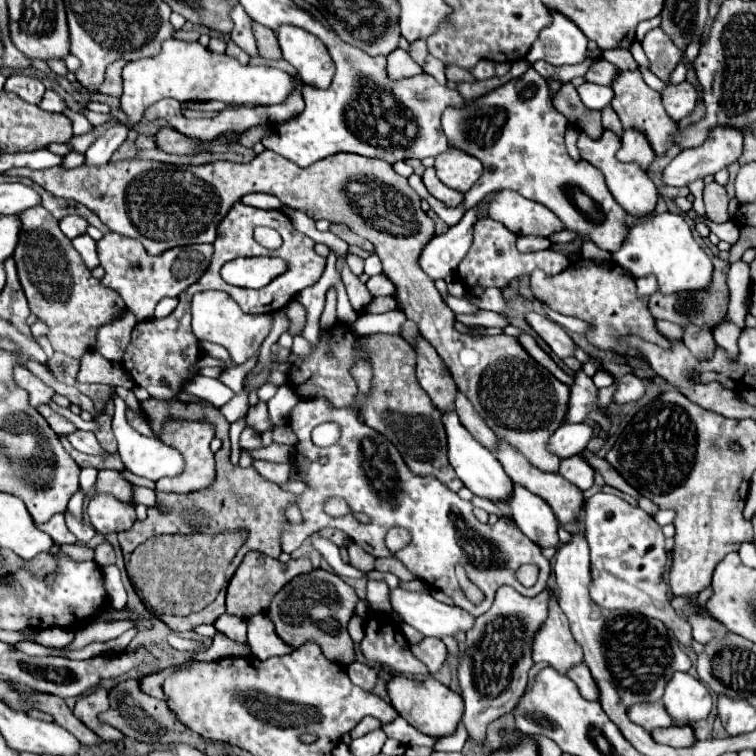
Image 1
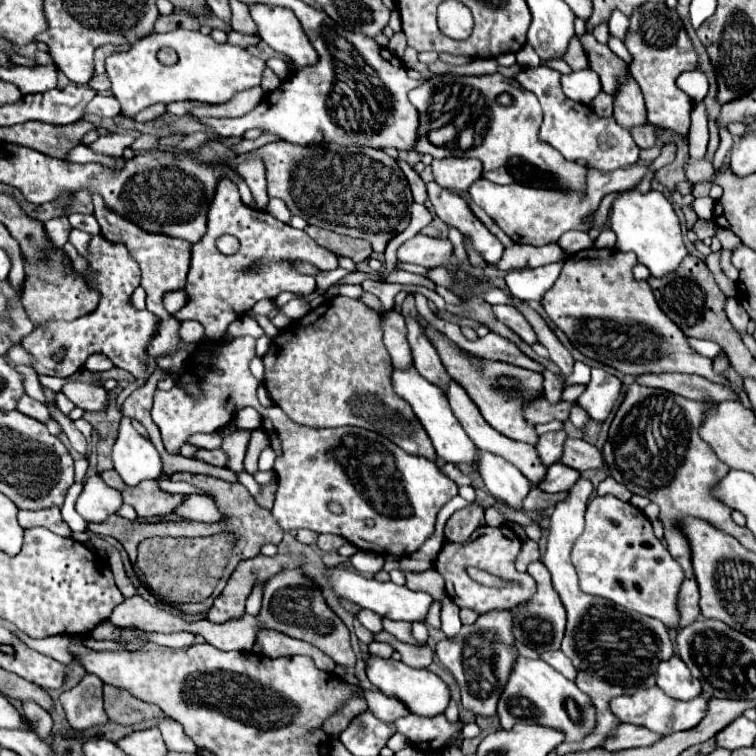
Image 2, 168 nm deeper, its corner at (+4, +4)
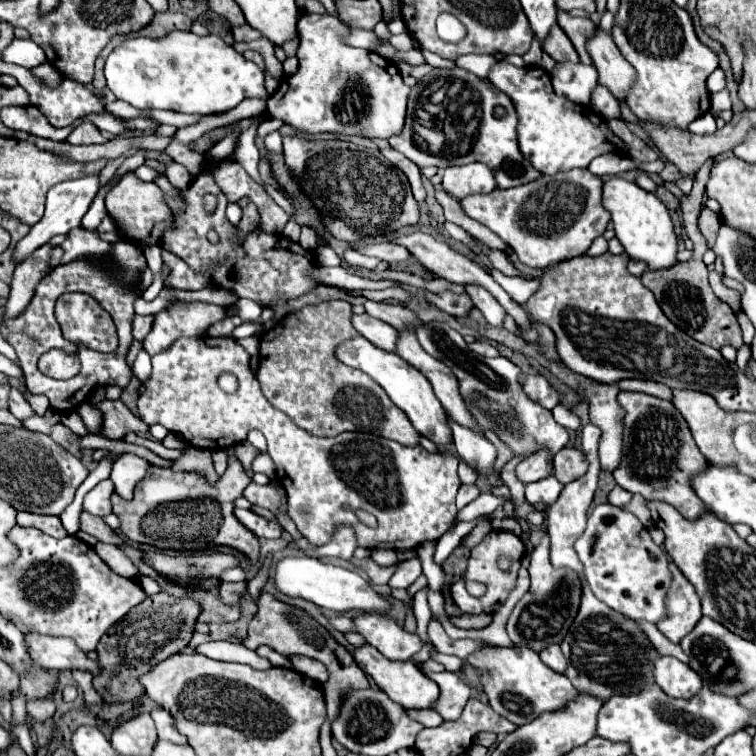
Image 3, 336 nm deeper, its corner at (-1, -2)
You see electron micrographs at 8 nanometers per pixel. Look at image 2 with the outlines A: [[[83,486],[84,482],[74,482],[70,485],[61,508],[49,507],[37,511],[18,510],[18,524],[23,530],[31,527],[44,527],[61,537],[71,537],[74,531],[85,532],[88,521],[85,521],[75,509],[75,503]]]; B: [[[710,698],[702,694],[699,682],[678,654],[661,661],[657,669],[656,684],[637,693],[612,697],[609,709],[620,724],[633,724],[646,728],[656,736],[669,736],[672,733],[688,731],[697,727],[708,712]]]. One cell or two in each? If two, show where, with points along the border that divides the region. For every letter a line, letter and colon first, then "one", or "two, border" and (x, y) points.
A: two, border (60, 508), (61, 519), (71, 532)
B: two, border (656, 684), (667, 694), (680, 700), (688, 700), (698, 694), (702, 694)

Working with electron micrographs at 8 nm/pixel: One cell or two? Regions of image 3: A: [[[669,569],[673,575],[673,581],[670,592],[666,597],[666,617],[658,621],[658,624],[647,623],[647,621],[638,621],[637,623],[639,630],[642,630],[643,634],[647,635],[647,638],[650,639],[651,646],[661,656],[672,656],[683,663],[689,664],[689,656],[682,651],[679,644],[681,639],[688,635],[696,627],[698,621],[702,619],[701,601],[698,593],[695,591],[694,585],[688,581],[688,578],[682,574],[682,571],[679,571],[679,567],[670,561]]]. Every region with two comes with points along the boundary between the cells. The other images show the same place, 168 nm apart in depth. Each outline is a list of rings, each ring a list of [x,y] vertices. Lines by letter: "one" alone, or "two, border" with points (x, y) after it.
A: two, border (656, 624), (655, 626), (669, 640), (678, 644)

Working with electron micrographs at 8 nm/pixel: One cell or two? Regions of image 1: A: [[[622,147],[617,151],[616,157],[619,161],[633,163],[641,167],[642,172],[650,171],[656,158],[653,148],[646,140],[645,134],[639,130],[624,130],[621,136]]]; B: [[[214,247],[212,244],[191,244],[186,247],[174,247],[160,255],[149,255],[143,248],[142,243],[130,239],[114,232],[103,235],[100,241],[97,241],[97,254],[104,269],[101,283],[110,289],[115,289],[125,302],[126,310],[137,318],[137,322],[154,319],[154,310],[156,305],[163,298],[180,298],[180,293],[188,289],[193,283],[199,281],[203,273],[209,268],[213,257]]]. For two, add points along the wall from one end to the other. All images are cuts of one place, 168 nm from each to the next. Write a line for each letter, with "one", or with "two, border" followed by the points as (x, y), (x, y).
A: one
B: one

